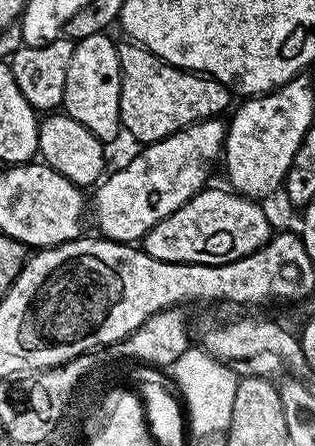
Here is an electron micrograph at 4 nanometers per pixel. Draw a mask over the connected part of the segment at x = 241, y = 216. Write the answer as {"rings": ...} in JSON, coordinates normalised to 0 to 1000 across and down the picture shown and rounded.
{"rings":[[[679,415],[632,428],[575,469],[537,478],[448,538],[448,561],[473,576],[527,590],[622,590],[625,594],[714,594],[752,585],[819,554],[848,547],[867,525],[860,500],[825,457],[743,426],[705,428]]]}

